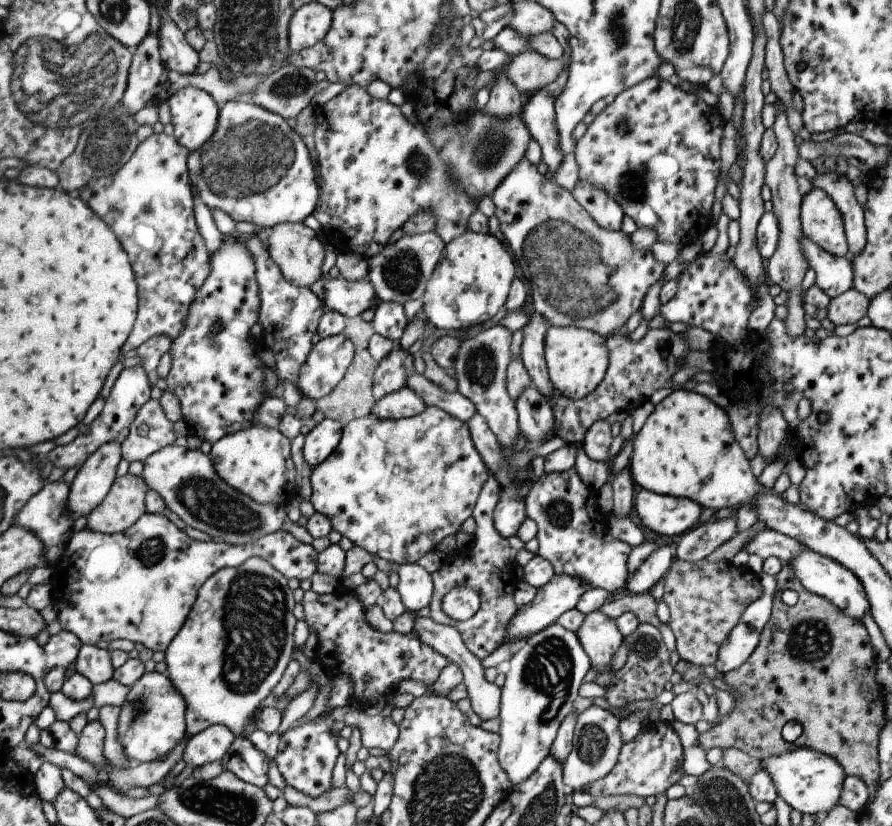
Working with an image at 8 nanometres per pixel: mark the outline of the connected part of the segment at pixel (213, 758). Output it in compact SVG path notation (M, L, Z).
M223 724L209 726L190 738L182 759L194 767L221 761L235 738L235 734Z

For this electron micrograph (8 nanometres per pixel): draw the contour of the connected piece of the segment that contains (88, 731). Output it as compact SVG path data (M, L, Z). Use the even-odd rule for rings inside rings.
M97 719L87 722L79 734L76 755L99 769L107 766L104 756L105 728Z

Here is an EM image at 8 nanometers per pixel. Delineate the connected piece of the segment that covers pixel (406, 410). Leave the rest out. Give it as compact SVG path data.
M408 385L375 401L372 414L380 419L405 419L424 412L426 404L422 397Z

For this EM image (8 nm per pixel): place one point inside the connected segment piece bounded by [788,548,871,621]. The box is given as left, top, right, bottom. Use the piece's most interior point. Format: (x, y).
(821, 575)

